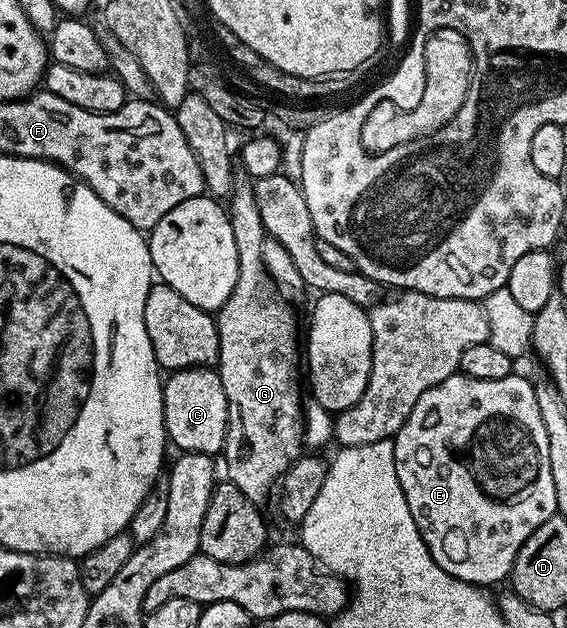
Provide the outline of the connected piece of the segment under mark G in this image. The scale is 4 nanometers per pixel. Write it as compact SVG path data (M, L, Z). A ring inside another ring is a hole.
M233 183L226 208L232 217L234 246L238 246L238 282L215 313L220 343L218 371L228 403L222 468L228 471L230 483L260 506L271 492L273 495L280 477L305 447L305 405L300 404L300 384L296 381L296 355L301 355L302 340L296 337L296 316L289 301L278 291L262 262L266 233L262 218L258 218L252 184Z

